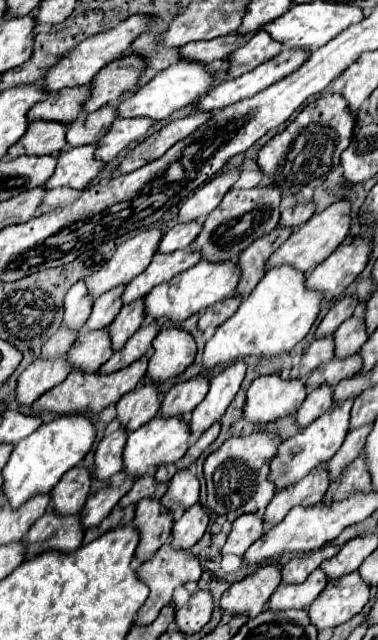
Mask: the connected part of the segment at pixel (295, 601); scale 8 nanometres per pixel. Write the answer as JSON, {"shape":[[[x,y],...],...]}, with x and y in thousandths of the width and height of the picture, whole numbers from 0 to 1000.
{"shape":[[[847,889],[820,895],[820,902],[804,911],[794,911],[794,914],[741,911],[735,920],[725,923],[725,930],[714,933],[720,952],[730,952],[730,955],[804,952],[857,923],[862,911],[868,911],[868,902]]]}

